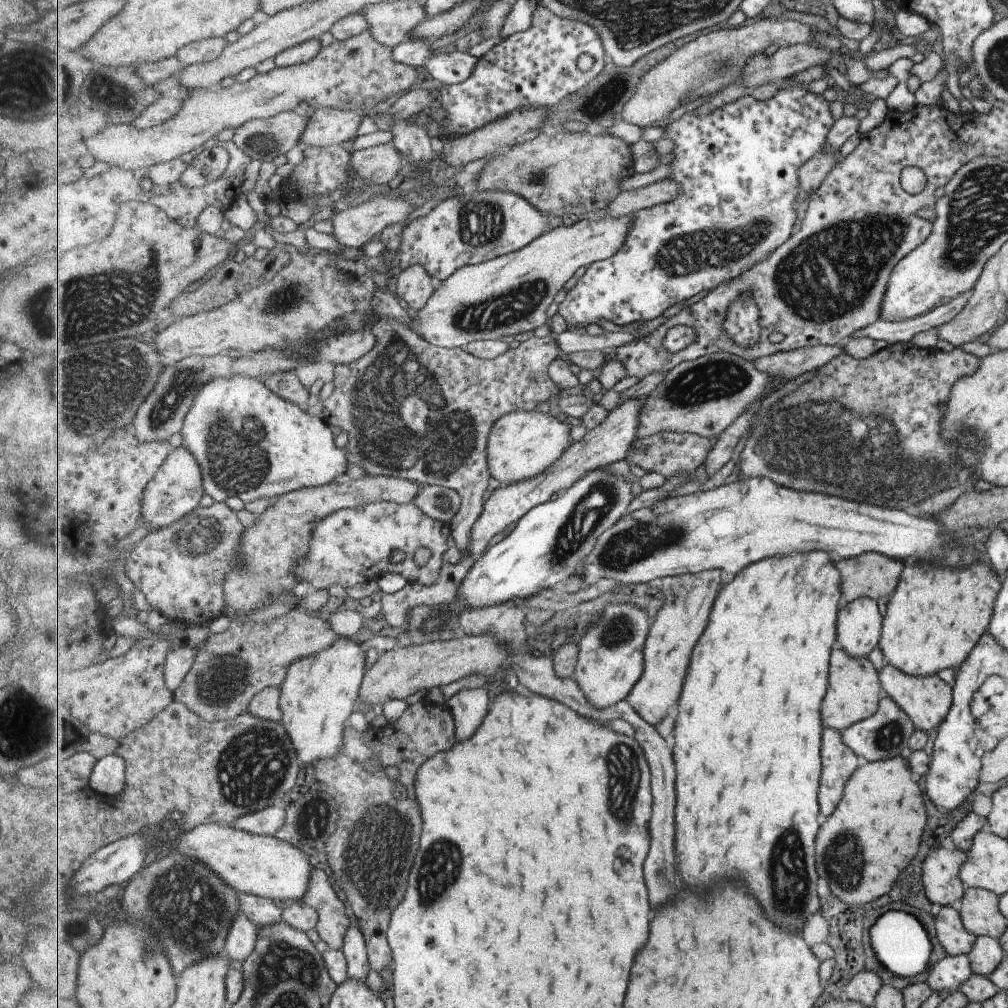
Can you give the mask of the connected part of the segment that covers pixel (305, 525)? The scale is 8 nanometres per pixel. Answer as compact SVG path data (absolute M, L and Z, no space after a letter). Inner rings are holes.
M365 475L358 480L345 480L342 483L300 489L279 497L263 514L258 516L255 526L243 532L243 544L239 546L241 564L233 566L233 572L225 578L225 604L227 612L233 612L233 618L243 612L251 612L257 606L267 604L271 598L279 598L283 590L293 590L300 582L295 576L295 564L307 556L311 550L311 534L315 526L325 516L341 508L356 508L373 502L387 500L395 503L415 502L421 492L419 482L384 475Z

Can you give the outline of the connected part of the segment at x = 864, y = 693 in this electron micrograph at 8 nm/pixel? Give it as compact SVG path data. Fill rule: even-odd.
M841 648L831 652L831 688L827 688L827 700L823 700L823 726L843 732L851 724L859 723L878 711L877 700L882 696L877 672L868 658L847 656Z

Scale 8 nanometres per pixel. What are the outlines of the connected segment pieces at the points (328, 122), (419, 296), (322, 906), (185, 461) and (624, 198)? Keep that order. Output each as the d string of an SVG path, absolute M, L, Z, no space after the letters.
M351 108L316 109L303 134L304 147L339 147L343 142L357 138L355 132L365 118L367 110Z
M415 264L398 274L396 292L402 303L421 312L427 308L431 296L436 292L433 286L433 276L425 269L423 264Z
M315 867L310 890L302 898L305 904L312 906L320 916L316 932L330 948L341 950L344 936L350 927L351 920L345 904L339 900L333 882L329 878L329 869Z
M178 447L170 453L166 463L159 468L143 494L142 520L151 533L162 531L194 512L199 507L203 494L206 494L206 489L202 466L187 448Z
M668 178L642 189L623 191L606 207L606 217L621 218L621 216L629 216L629 214L637 213L642 209L667 204L667 202L675 200L679 194L681 194L679 182Z

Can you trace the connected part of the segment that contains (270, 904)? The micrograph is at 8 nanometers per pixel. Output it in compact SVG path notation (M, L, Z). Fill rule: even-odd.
M239 893L243 913L255 924L258 930L271 928L273 924L283 924L284 910L281 910L273 900L251 893Z

